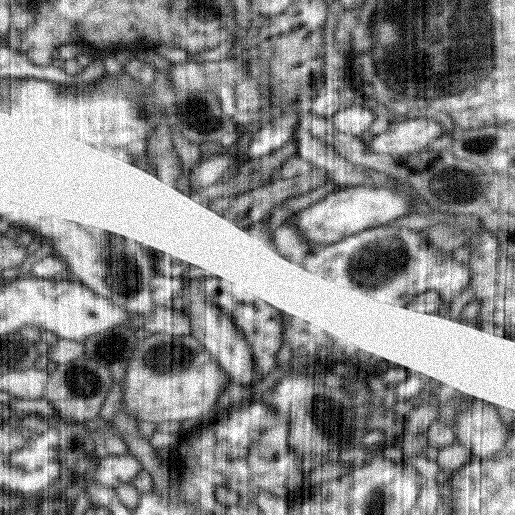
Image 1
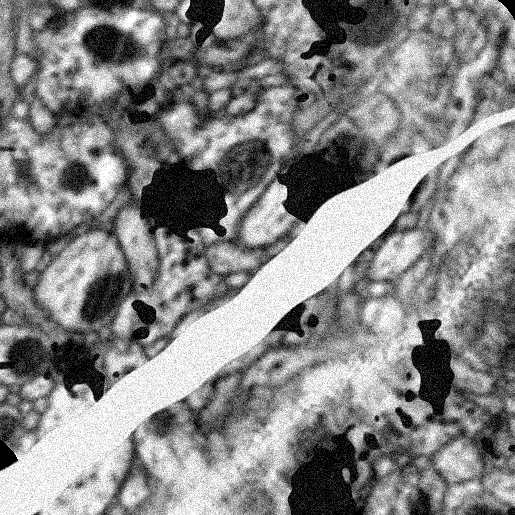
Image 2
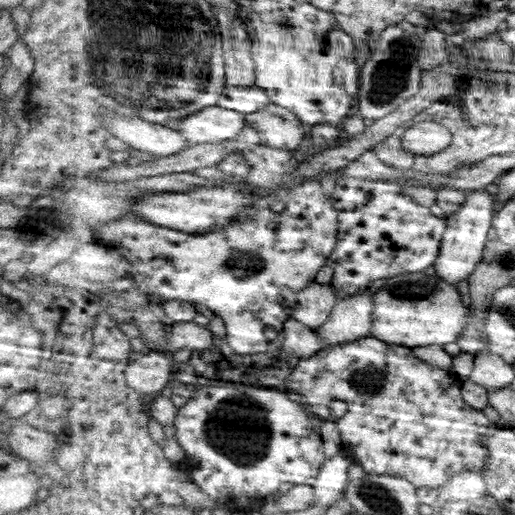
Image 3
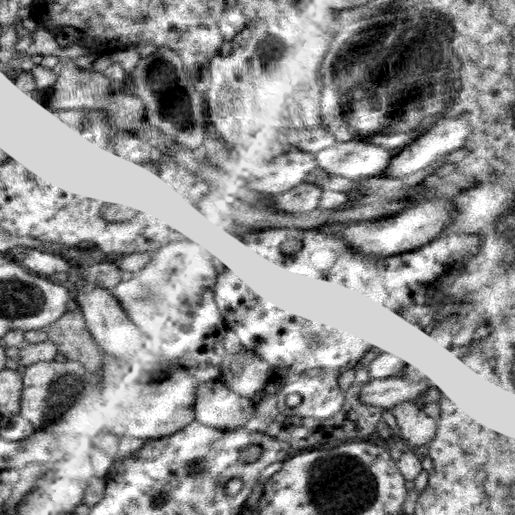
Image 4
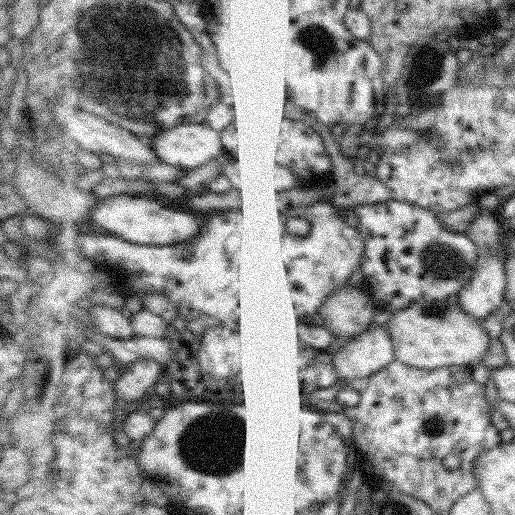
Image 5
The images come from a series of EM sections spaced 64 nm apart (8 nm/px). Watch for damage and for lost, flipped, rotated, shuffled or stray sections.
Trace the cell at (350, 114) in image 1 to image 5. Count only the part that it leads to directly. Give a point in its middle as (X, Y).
(192, 145)

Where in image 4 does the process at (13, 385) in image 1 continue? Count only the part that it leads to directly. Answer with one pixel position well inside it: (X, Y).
(5, 390)

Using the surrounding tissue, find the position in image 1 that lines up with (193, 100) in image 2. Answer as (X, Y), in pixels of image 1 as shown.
(382, 396)

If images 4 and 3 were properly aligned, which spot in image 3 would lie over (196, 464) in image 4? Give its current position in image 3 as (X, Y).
(368, 376)

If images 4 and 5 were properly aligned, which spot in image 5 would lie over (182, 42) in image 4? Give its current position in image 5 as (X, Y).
(403, 38)

